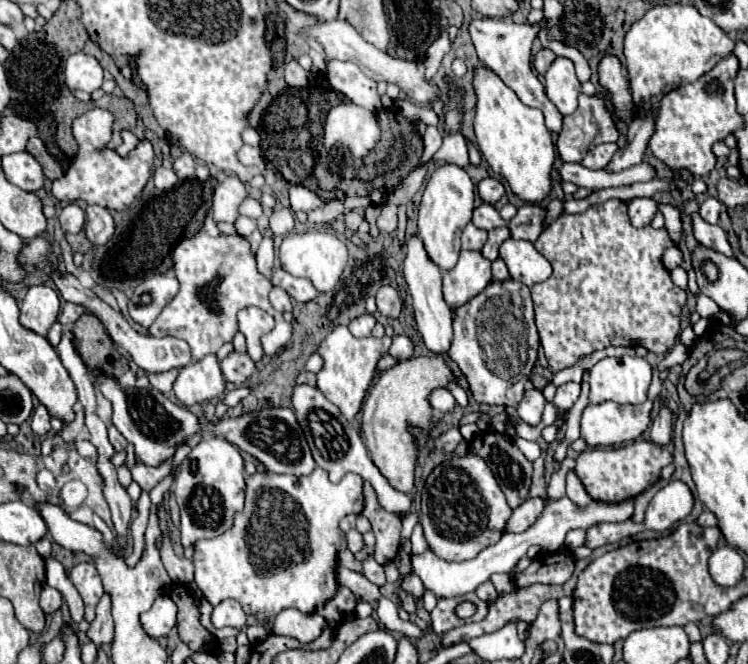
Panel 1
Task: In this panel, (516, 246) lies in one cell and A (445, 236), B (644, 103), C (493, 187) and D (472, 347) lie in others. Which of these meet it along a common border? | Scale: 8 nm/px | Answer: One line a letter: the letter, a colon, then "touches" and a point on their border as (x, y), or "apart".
A: apart
B: apart
C: apart
D: touches (520, 282)

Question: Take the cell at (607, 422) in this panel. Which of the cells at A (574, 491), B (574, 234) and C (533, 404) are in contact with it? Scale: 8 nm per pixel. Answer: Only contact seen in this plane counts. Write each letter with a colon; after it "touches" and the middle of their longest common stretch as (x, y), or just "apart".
A: apart
B: touches (670, 349)
C: apart

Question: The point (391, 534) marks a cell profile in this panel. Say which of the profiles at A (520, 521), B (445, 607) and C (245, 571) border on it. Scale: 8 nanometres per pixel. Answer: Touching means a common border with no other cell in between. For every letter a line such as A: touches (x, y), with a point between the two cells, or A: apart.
A: apart
B: apart
C: touches (363, 496)

